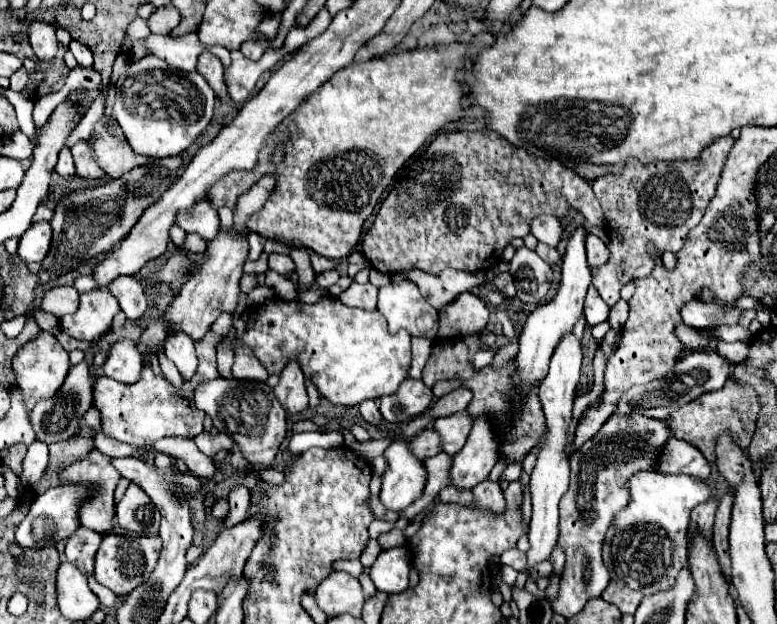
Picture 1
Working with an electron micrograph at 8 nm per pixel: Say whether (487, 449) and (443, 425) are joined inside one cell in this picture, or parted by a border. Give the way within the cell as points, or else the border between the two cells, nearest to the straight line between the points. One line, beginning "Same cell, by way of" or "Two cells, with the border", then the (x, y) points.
Two cells, with the border (453, 456), (455, 456), (459, 451), (461, 451), (461, 449), (465, 446), (468, 436), (470, 435), (471, 429), (473, 428), (474, 418)

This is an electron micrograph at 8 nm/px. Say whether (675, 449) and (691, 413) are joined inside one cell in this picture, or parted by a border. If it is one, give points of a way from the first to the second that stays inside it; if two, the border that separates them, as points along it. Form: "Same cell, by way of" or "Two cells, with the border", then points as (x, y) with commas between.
Two cells, with the border (671, 433), (677, 436), (677, 439), (682, 439), (696, 447), (705, 456), (705, 459), (708, 459), (708, 462), (713, 465)

